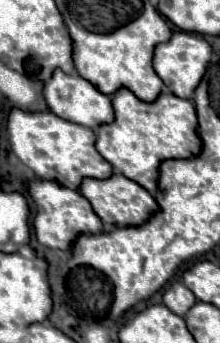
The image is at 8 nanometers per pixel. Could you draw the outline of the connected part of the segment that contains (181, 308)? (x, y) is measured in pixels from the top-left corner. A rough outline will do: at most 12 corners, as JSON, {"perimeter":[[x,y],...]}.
{"perimeter":[[180,282],[164,292],[164,304],[184,316],[196,296]]}

